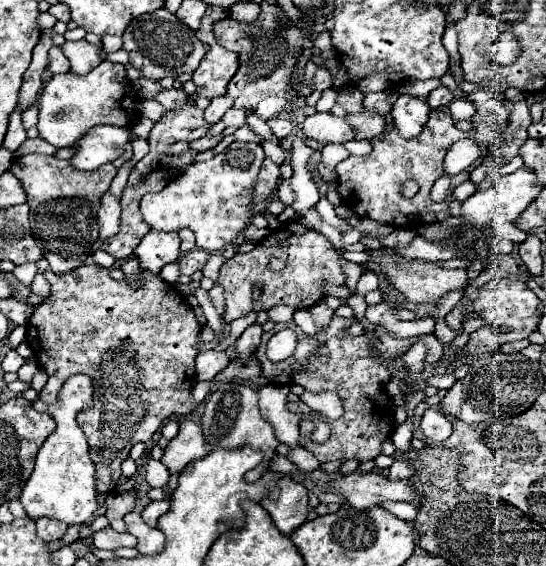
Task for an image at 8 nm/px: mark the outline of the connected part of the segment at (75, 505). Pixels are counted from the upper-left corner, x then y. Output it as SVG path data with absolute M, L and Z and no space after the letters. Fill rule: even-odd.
M71 376L65 386L57 394L55 404L41 402L39 398L33 402L35 410L49 412L53 420L57 422L57 428L47 436L45 444L41 446L35 462L35 470L29 476L19 502L23 504L25 512L35 520L41 516L55 518L67 524L75 522L89 522L95 508L97 508L97 490L95 490L95 466L89 458L89 446L83 430L79 428L75 416L79 410L89 408L93 404L91 400L93 384L87 376Z

